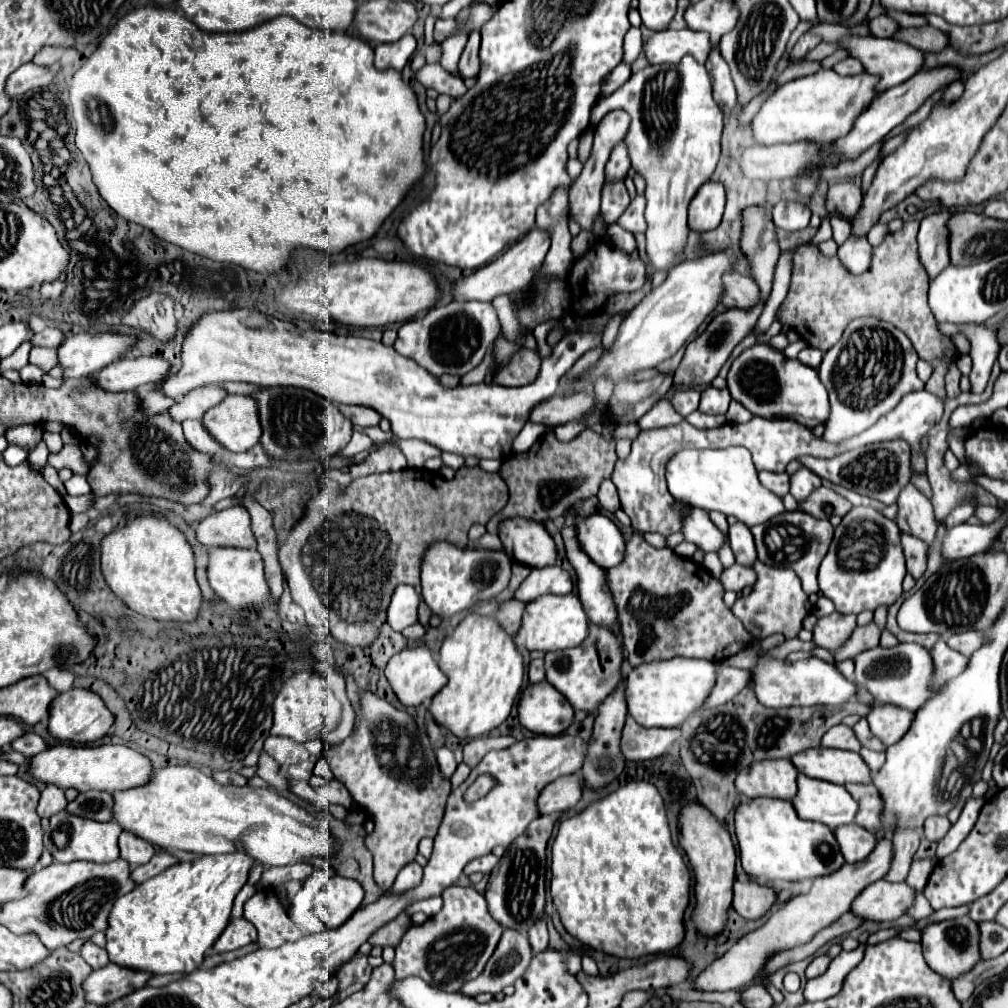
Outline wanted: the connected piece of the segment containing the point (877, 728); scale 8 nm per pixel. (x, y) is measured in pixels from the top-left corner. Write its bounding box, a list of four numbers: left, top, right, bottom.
[867,705,913,747]

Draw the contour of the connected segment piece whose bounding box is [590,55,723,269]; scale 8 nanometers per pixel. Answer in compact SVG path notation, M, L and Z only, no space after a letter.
M685 55L679 63L675 65L649 65L639 73L633 73L631 79L619 87L615 93L609 97L601 97L592 108L590 124L597 125L601 119L610 111L623 109L631 115L631 127L627 131L627 147L629 147L629 157L633 163L633 169L645 177L647 189L647 209L645 209L645 219L647 219L647 253L655 269L669 269L673 267L681 257L683 257L683 247L687 241L687 207L695 191L709 181L709 177L715 171L715 165L719 161L721 153L721 129L723 129L723 113L719 105L713 99L711 93L711 77L705 69L705 65L699 65L691 55Z

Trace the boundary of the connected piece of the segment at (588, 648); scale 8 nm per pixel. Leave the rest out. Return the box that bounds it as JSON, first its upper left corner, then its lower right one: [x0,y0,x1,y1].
[545,623,625,711]

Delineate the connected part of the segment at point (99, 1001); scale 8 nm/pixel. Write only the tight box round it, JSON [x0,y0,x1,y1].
[83,965,151,1005]

